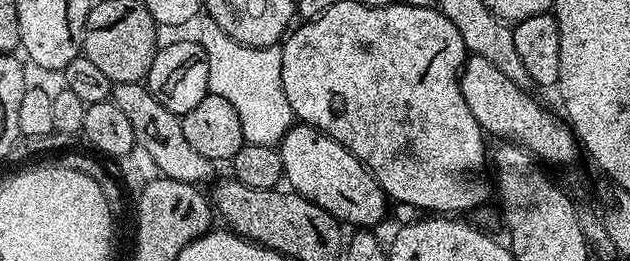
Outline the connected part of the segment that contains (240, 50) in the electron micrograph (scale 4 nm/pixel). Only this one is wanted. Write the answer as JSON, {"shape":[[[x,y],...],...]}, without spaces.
{"shape":[[[207,21],[205,25],[202,36],[200,36],[200,43],[204,52],[207,53],[209,93],[224,96],[224,100],[228,100],[236,108],[247,143],[277,147],[281,143],[282,137],[290,131],[291,126],[296,122],[294,110],[288,104],[288,96],[284,96],[284,88],[282,87],[281,49],[278,46],[269,46],[268,48],[245,46],[232,40],[232,36],[224,33],[214,22]]]}

